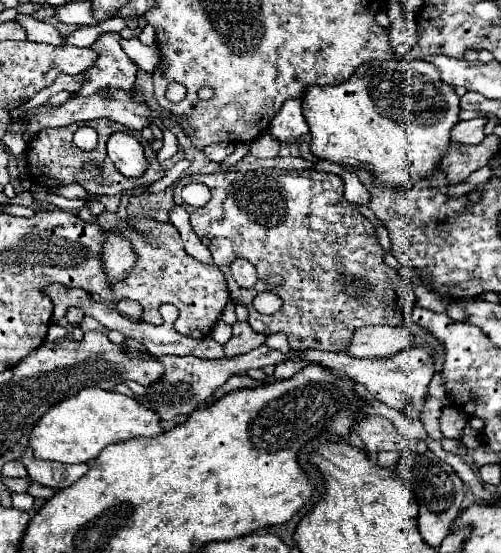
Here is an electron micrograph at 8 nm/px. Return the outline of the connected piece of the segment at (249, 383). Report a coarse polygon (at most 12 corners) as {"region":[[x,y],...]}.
{"region":[[233,375],[215,393],[215,399],[243,389],[261,385],[249,375]]}

